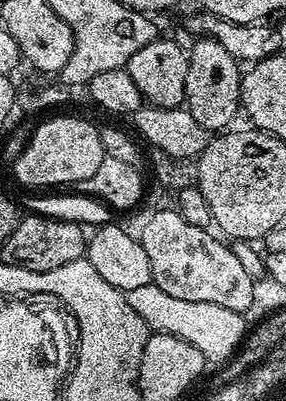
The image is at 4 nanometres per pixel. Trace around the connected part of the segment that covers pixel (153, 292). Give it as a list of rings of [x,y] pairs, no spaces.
[[[155,284],[139,286],[136,290],[125,293],[127,302],[139,318],[153,332],[166,332],[175,334],[177,338],[183,338],[185,342],[191,342],[195,350],[205,355],[206,361],[215,362],[220,366],[226,360],[233,357],[233,353],[241,347],[241,341],[247,331],[246,317],[235,310],[229,310],[224,306],[209,304],[185,304],[182,299],[176,299],[168,295]]]

